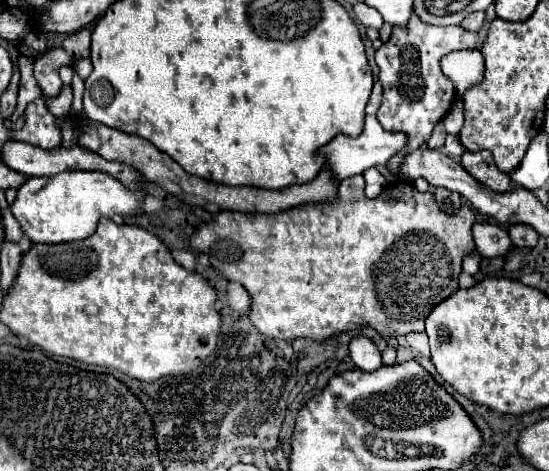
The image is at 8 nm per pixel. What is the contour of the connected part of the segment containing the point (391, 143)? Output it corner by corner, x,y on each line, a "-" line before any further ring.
366,117
366,125
360,137
348,137
348,135
338,135
334,137
326,147
322,147
322,155
326,157
326,163
332,167
334,177
338,181
352,177
352,175
360,175
370,167
378,167
378,165
386,165
390,157
398,155
408,143
406,133
402,131
386,131
376,117

